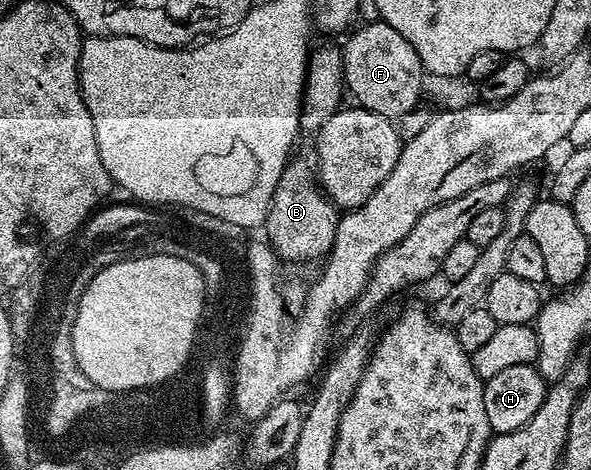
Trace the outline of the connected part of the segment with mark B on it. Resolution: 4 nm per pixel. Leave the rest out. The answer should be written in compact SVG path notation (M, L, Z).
M294 154L275 185L269 212L263 224L264 238L286 264L324 260L335 245L339 208L330 201L320 182L312 154Z

